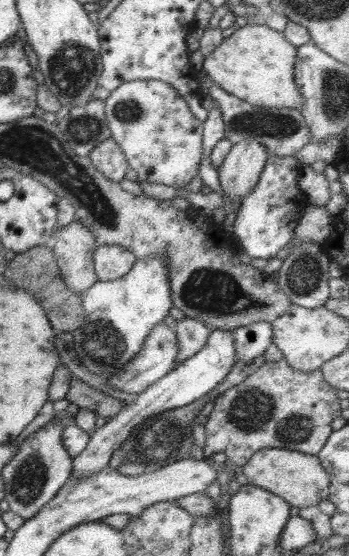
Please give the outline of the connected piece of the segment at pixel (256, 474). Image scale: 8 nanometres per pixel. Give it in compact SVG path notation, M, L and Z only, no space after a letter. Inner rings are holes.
M279 447L258 449L242 466L242 469L249 483L278 494L291 507L317 506L319 502L327 499L330 493L329 475L317 455L303 454L296 450L281 450Z

